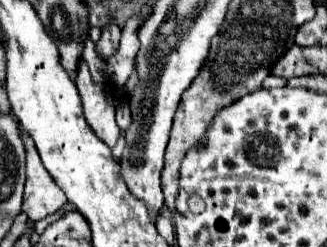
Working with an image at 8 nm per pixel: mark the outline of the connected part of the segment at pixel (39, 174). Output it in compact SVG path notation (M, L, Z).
M22 133L22 141L26 145L26 189L24 189L24 205L22 211L38 221L52 213L56 213L68 199L64 191L54 183L54 179L44 171L44 165L38 157L34 141L30 135Z

